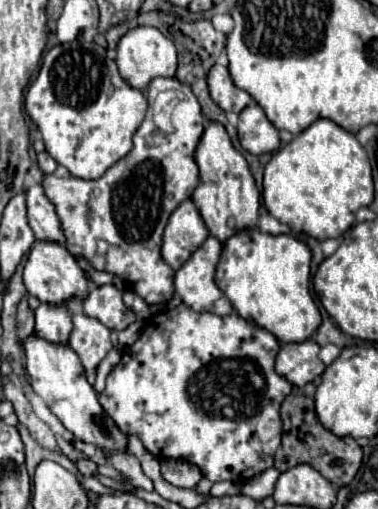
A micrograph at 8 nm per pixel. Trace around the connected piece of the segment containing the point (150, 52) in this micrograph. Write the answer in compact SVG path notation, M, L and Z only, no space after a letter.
M138 26L134 30L128 30L122 36L122 40L118 44L116 64L120 68L120 76L128 82L128 86L144 92L152 78L158 78L158 76L174 78L176 76L178 54L176 54L172 40L168 40L160 30L156 30L152 26Z

